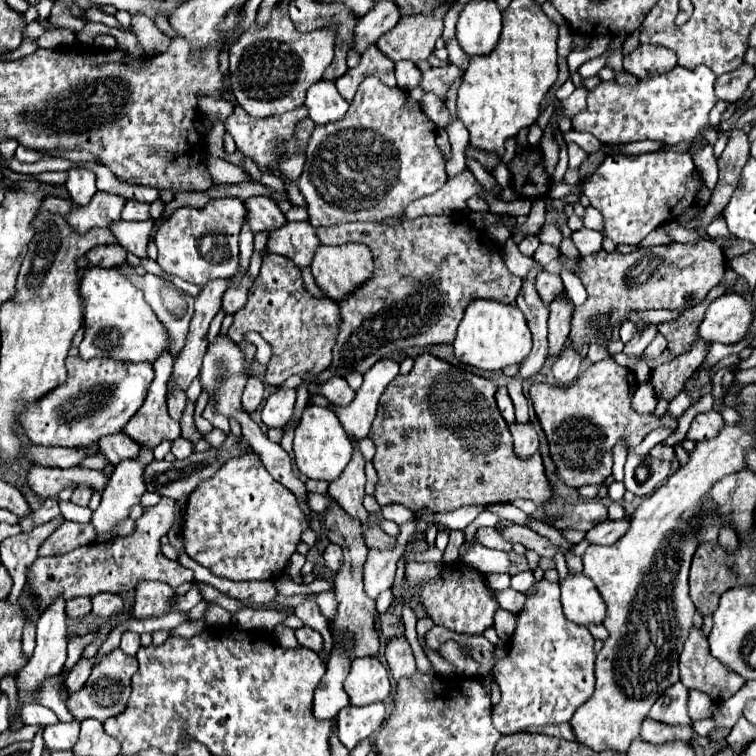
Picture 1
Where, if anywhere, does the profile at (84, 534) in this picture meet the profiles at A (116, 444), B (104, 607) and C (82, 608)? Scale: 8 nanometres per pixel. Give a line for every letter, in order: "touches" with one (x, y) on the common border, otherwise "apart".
A: apart
B: apart
C: apart

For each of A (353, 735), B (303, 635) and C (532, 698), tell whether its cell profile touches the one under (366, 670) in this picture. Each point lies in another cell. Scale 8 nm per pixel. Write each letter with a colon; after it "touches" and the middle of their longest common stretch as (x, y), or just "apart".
A: touches (365, 705)
B: apart
C: apart

